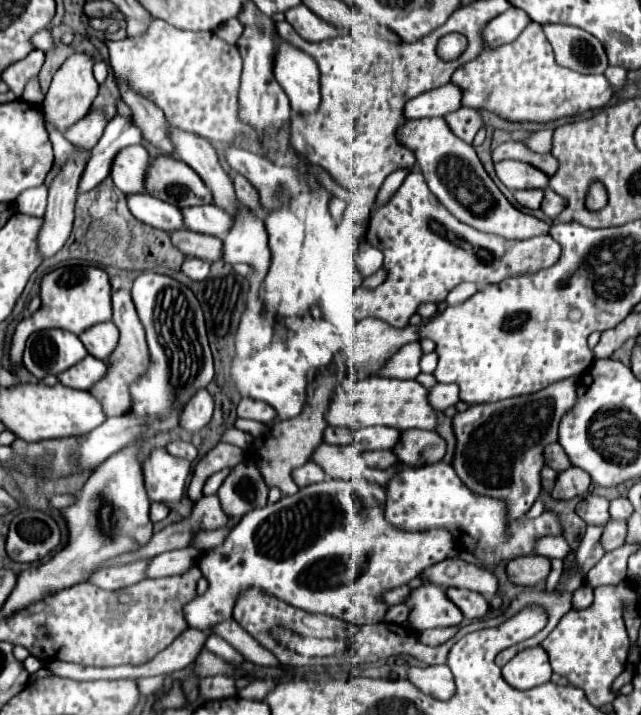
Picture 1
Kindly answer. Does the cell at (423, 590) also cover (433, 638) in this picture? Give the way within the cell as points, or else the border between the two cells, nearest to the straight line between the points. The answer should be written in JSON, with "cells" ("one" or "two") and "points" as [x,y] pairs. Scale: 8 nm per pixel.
{"cells":"two","points":[[417,634],[425,630],[462,626]]}

